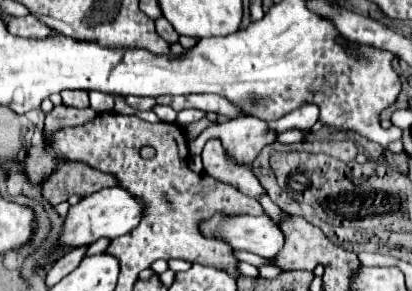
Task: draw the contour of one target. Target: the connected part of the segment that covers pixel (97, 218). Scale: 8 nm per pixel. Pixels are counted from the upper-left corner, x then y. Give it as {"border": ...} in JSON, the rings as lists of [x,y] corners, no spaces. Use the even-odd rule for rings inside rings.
{"border":[[[113,186],[113,188],[101,188],[99,192],[93,192],[91,196],[85,196],[77,206],[73,206],[65,218],[65,230],[59,238],[61,250],[51,258],[51,264],[63,256],[69,248],[73,246],[83,246],[83,244],[93,244],[101,236],[109,236],[111,240],[131,232],[143,218],[143,200],[133,196],[129,190]]]}

